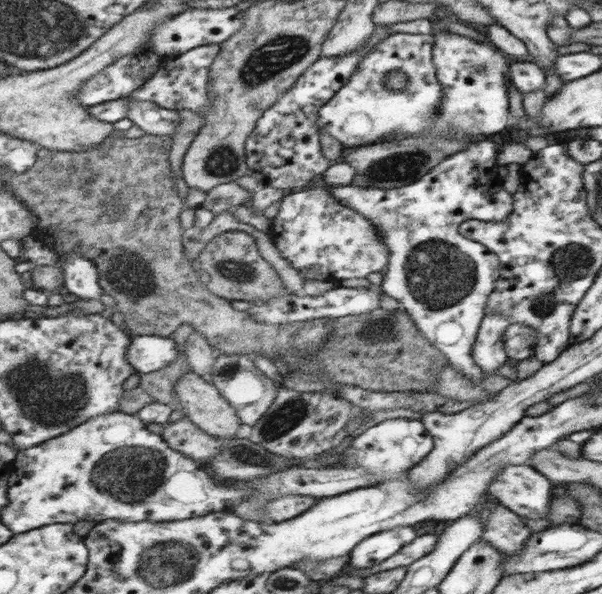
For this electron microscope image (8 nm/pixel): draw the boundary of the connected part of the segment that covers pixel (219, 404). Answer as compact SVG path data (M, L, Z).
M194 370L188 372L180 384L176 386L176 393L180 398L183 407L188 411L188 417L195 422L200 429L206 430L216 438L238 439L238 434L245 425L243 419L239 416L239 411L225 398L223 391L216 386L214 382L207 382Z

